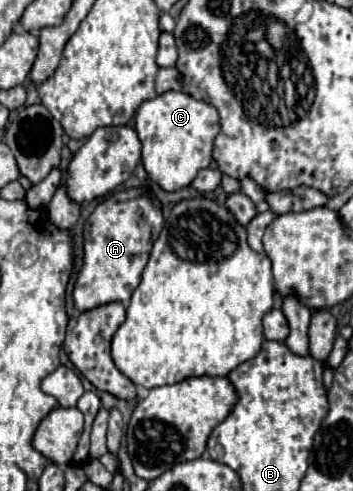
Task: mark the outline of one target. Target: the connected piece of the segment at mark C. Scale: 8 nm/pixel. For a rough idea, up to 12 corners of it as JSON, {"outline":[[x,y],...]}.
{"outline":[[184,91],[134,117],[142,163],[180,191],[212,161],[218,111]]}

